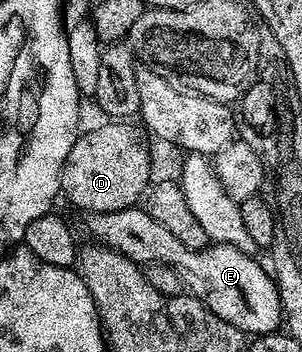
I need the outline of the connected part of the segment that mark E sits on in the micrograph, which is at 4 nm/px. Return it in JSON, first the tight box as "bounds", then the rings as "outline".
{"bounds":[89,205,283,335],"outline":[[[138,205],[117,212],[93,214],[90,215],[89,221],[91,221],[91,232],[98,243],[107,246],[110,250],[118,250],[131,262],[140,264],[160,262],[173,268],[193,297],[202,300],[209,308],[209,312],[221,316],[221,320],[233,324],[233,328],[243,331],[244,335],[273,334],[280,329],[283,307],[279,301],[278,285],[268,271],[267,274],[263,271],[261,263],[254,262],[250,258],[247,250],[239,250],[235,246],[222,244],[208,244],[202,250],[186,250],[181,244],[181,240],[177,240],[177,236],[173,236],[173,232],[169,232],[169,228],[157,224],[157,220],[153,220],[153,216],[149,216],[149,212]]]}

